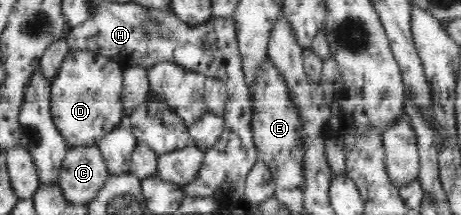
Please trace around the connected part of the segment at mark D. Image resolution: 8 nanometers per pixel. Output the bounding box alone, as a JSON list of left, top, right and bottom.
[50,50,125,147]

